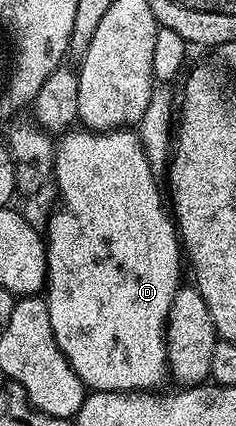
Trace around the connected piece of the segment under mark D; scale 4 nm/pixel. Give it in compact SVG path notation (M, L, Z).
M70 129L60 139L55 147L51 179L54 184L57 182L61 208L49 219L43 288L53 336L86 388L152 392L157 389L153 387L164 381L165 375L167 379L165 322L179 286L179 271L183 269L174 222L166 204L165 207L161 204L145 148L132 130Z

